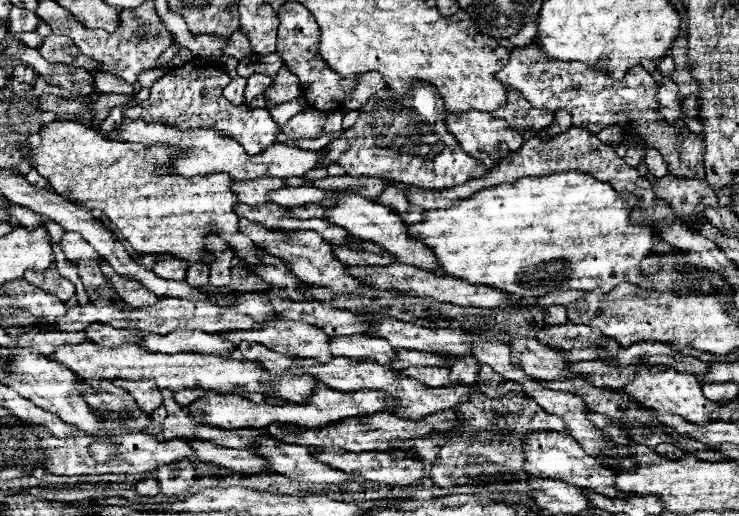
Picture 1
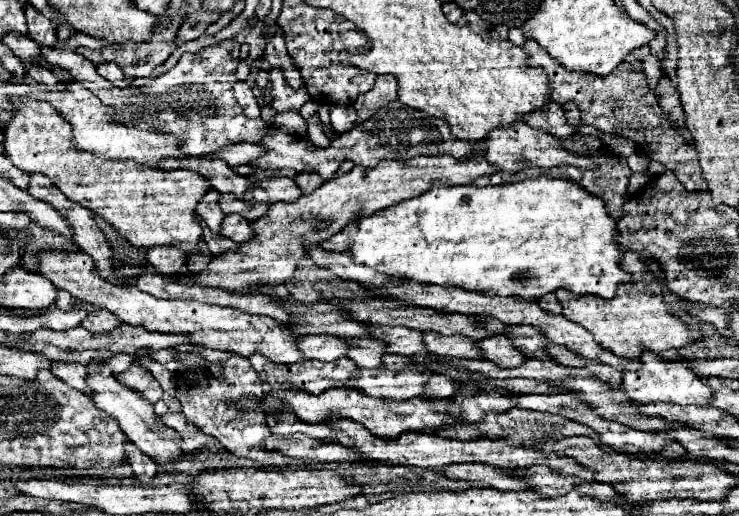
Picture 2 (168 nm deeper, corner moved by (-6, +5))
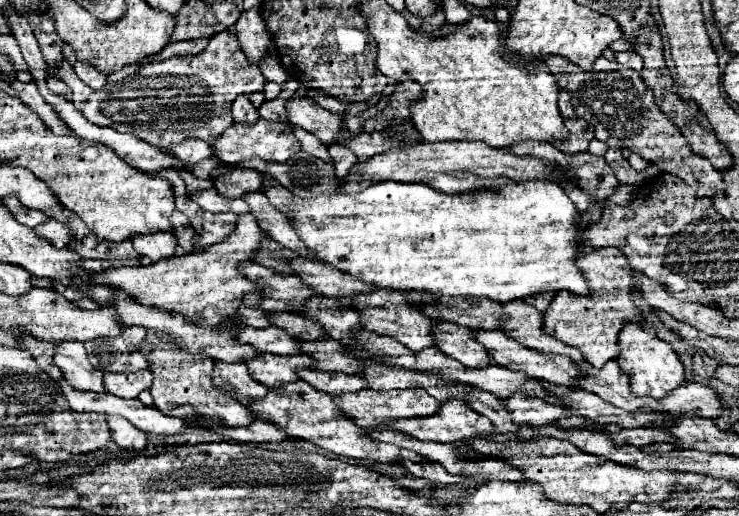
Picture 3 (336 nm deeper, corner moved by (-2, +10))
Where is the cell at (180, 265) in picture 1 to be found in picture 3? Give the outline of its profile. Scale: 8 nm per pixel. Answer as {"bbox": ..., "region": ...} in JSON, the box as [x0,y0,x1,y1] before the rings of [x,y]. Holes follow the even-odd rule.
{"bbox":[132,232,176,262],"region":[[[168,232],[140,234],[140,238],[134,238],[132,244],[140,256],[150,258],[152,262],[158,262],[162,258],[172,258],[176,254],[176,236]]]}

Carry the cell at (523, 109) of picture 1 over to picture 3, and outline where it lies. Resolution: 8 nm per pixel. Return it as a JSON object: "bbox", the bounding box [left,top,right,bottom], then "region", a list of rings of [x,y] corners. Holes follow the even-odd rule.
{"bbox":[552,118,594,154],"region":[[[566,118],[564,124],[568,128],[568,138],[566,140],[558,140],[558,142],[552,142],[552,144],[558,150],[568,152],[568,154],[586,152],[588,150],[588,142],[594,138],[592,126],[588,126],[588,122],[584,122],[582,118]]]}

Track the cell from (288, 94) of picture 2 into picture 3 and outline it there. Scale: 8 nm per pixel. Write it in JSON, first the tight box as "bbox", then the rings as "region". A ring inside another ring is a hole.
{"bbox":[236,8,272,66],"region":[[[258,8],[244,10],[236,22],[236,36],[242,52],[246,54],[250,64],[260,66],[266,58],[268,46],[272,44],[272,36],[264,28],[264,18]]]}

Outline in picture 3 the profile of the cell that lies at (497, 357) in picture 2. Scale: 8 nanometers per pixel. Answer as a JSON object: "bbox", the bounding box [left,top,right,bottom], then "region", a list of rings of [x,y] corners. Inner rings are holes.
{"bbox":[434,322,492,368],"region":[[[436,322],[434,334],[438,350],[450,358],[456,358],[460,364],[470,368],[484,368],[492,364],[488,350],[484,350],[484,346],[472,338],[470,328],[458,326],[454,322]]]}

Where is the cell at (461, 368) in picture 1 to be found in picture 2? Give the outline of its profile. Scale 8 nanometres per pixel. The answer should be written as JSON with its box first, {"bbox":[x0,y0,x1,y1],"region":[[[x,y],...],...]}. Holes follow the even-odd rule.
{"bbox":[424,375,456,399],"region":[[[432,375],[432,379],[428,379],[428,387],[424,389],[424,399],[448,399],[456,393],[456,383],[452,383],[446,375]]]}

